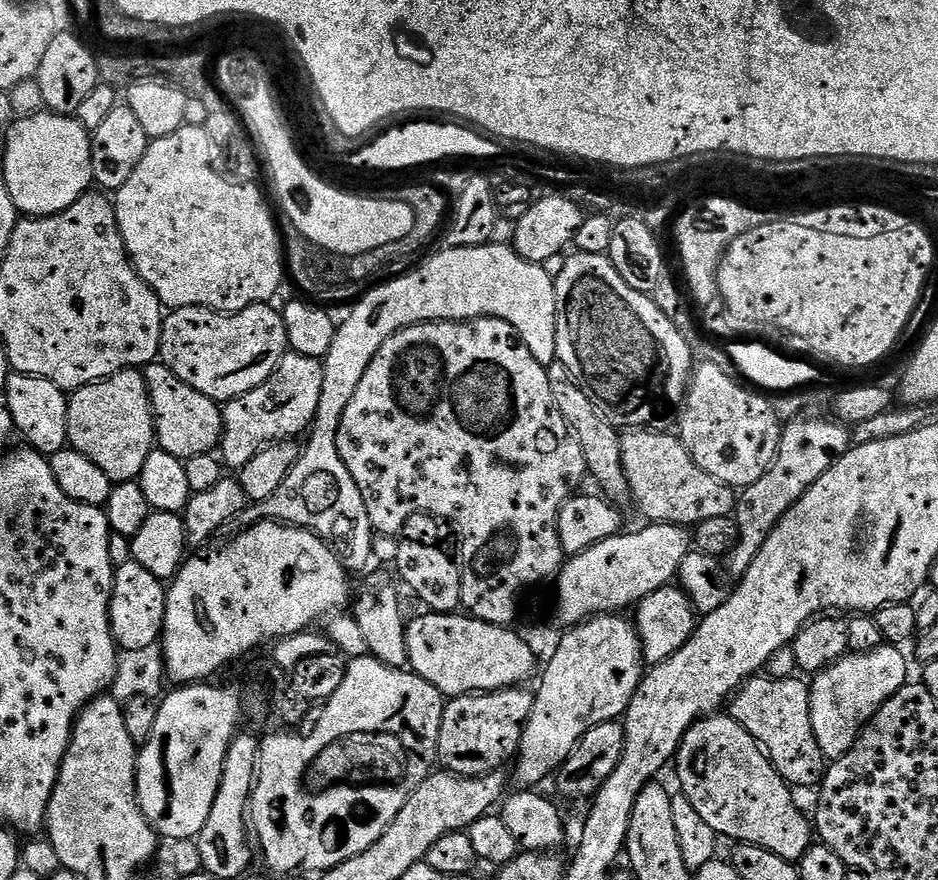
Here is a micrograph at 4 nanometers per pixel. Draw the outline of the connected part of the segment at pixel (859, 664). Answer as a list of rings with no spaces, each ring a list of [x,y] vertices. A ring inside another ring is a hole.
[[[896,646],[860,650],[842,657],[823,672],[815,673],[813,680],[816,681],[810,684],[812,725],[818,746],[822,746],[829,761],[845,756],[879,708],[903,684],[909,683],[908,660],[900,652],[903,651]]]

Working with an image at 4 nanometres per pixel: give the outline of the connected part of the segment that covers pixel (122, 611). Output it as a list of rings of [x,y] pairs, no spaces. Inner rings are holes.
[[[130,559],[116,568],[116,581],[112,584],[112,631],[119,647],[138,650],[157,643],[164,635],[168,588],[146,566]]]

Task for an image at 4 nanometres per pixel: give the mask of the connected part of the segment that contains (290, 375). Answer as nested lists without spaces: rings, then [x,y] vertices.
[[[289,350],[280,359],[270,378],[262,382],[262,386],[227,401],[222,408],[224,439],[220,441],[218,449],[223,463],[229,469],[239,470],[250,462],[255,452],[267,448],[269,444],[300,438],[300,435],[303,437],[316,419],[318,398],[322,398],[323,377],[324,365],[321,361]]]

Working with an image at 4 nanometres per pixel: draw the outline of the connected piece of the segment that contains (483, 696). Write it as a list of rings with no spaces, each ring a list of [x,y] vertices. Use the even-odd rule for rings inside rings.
[[[527,687],[503,688],[500,692],[481,692],[475,696],[453,696],[445,703],[438,738],[438,760],[447,771],[459,776],[488,776],[499,772],[520,751],[524,724],[530,718],[533,693]]]

